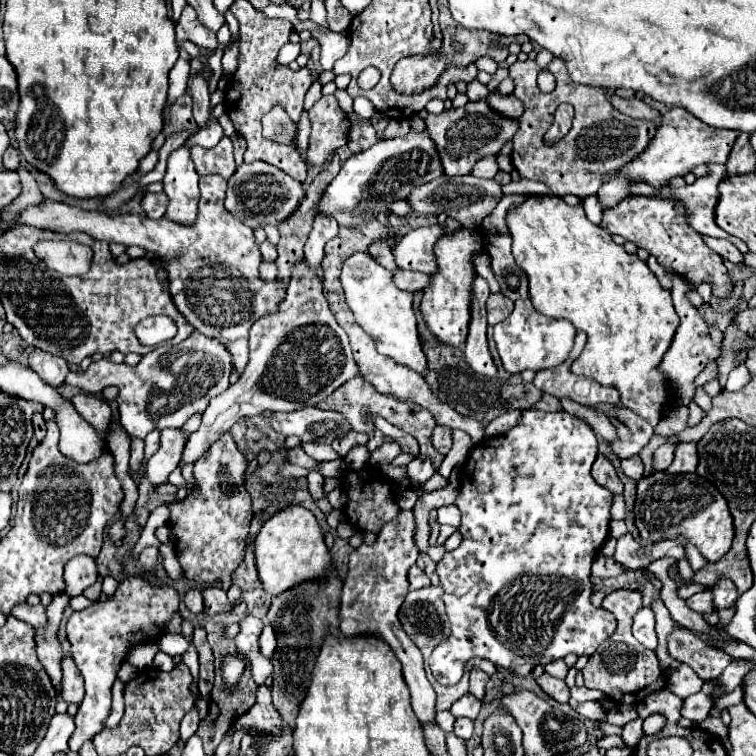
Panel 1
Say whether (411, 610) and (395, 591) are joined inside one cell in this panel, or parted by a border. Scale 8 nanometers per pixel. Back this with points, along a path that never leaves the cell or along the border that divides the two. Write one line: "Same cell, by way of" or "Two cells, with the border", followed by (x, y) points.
Two cells, with the border (409, 591), (400, 608), (399, 619), (404, 632), (418, 646), (423, 656)

